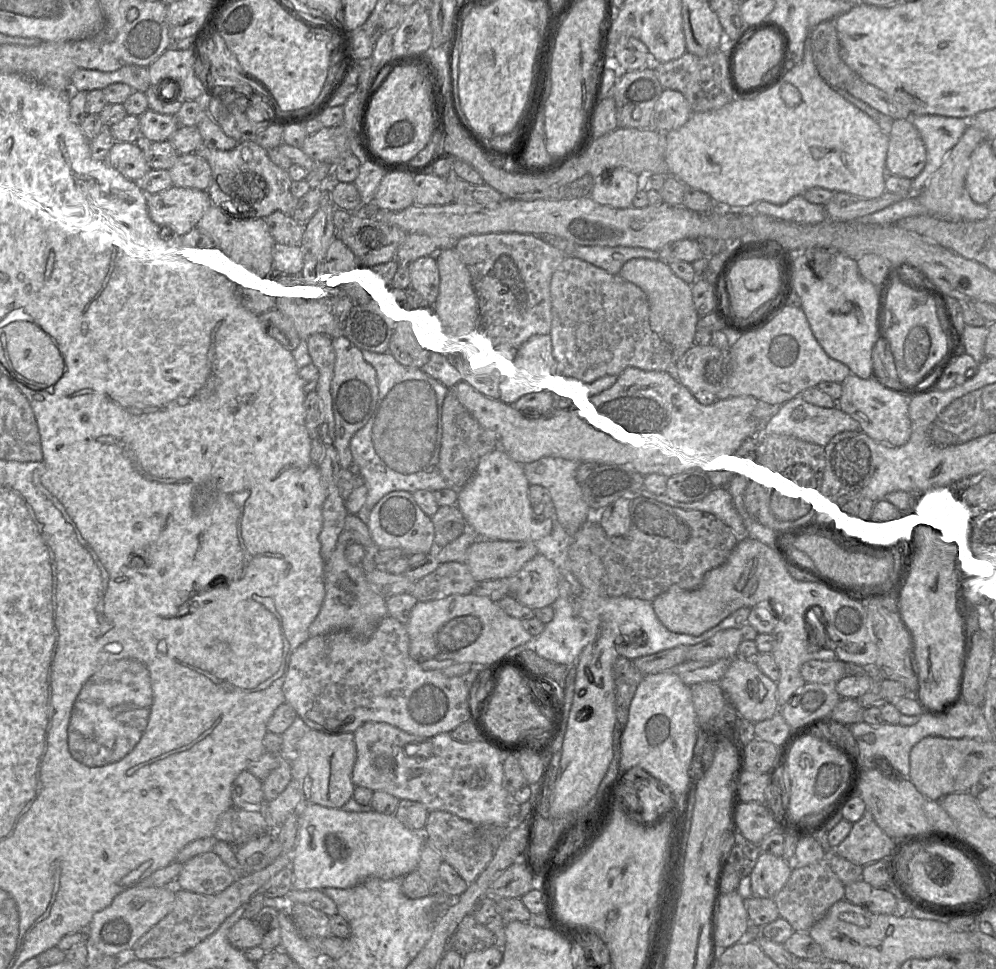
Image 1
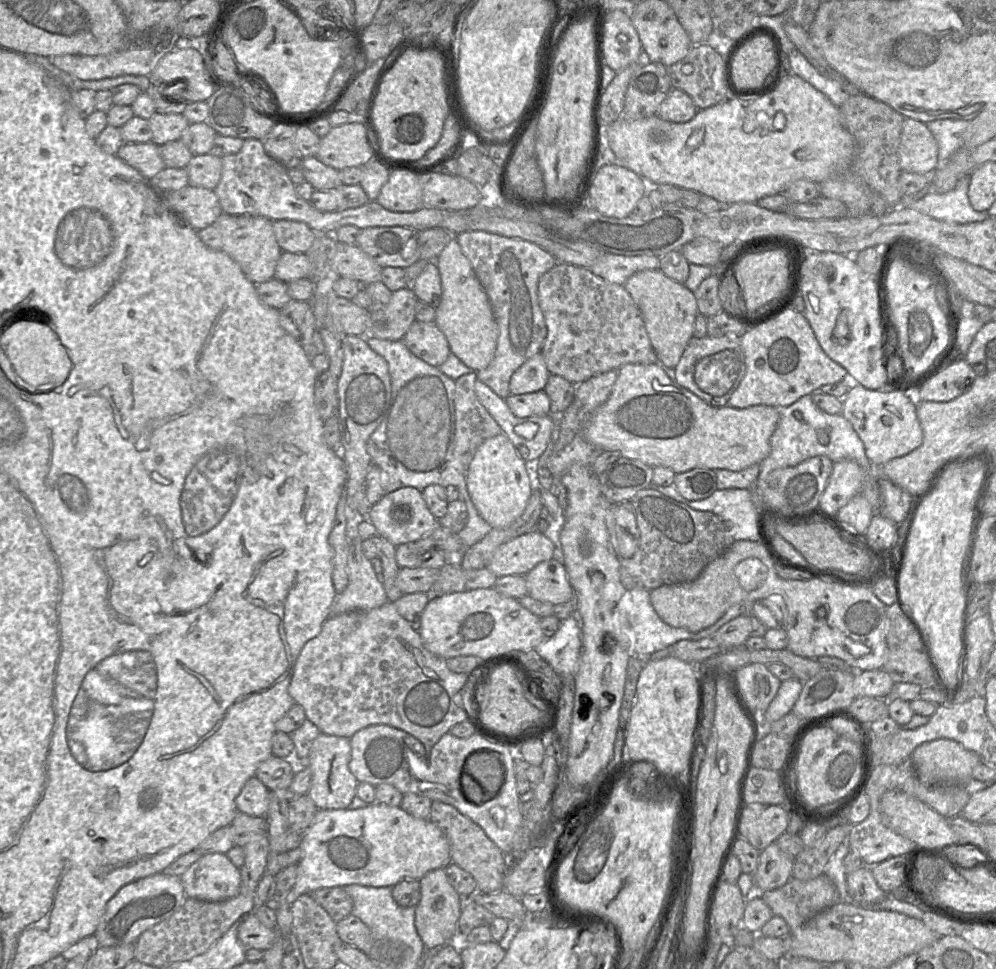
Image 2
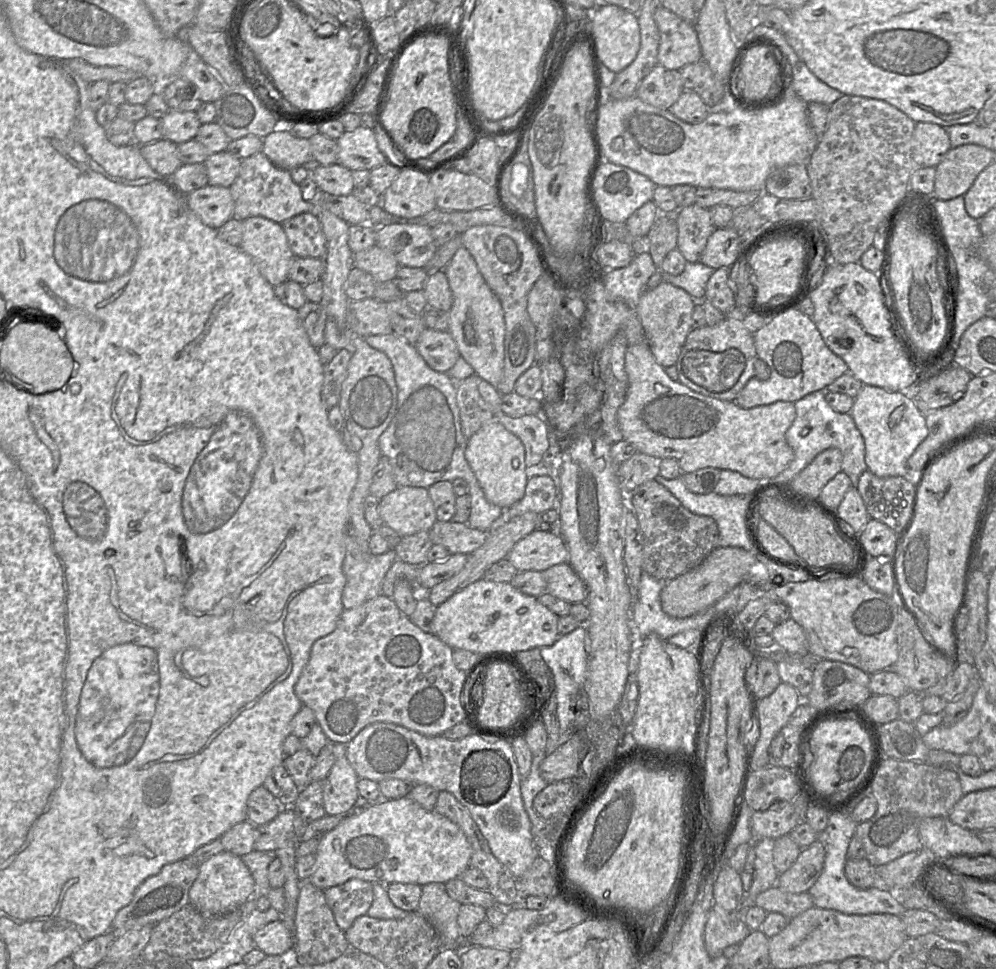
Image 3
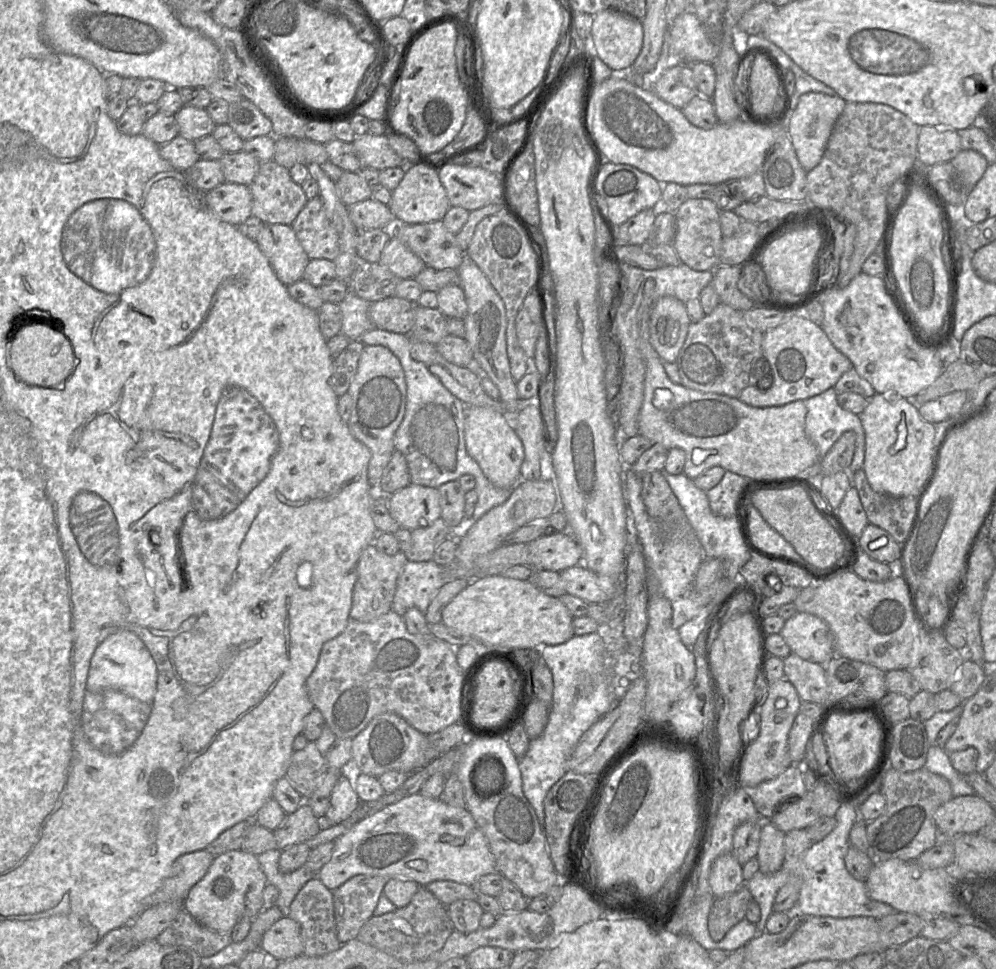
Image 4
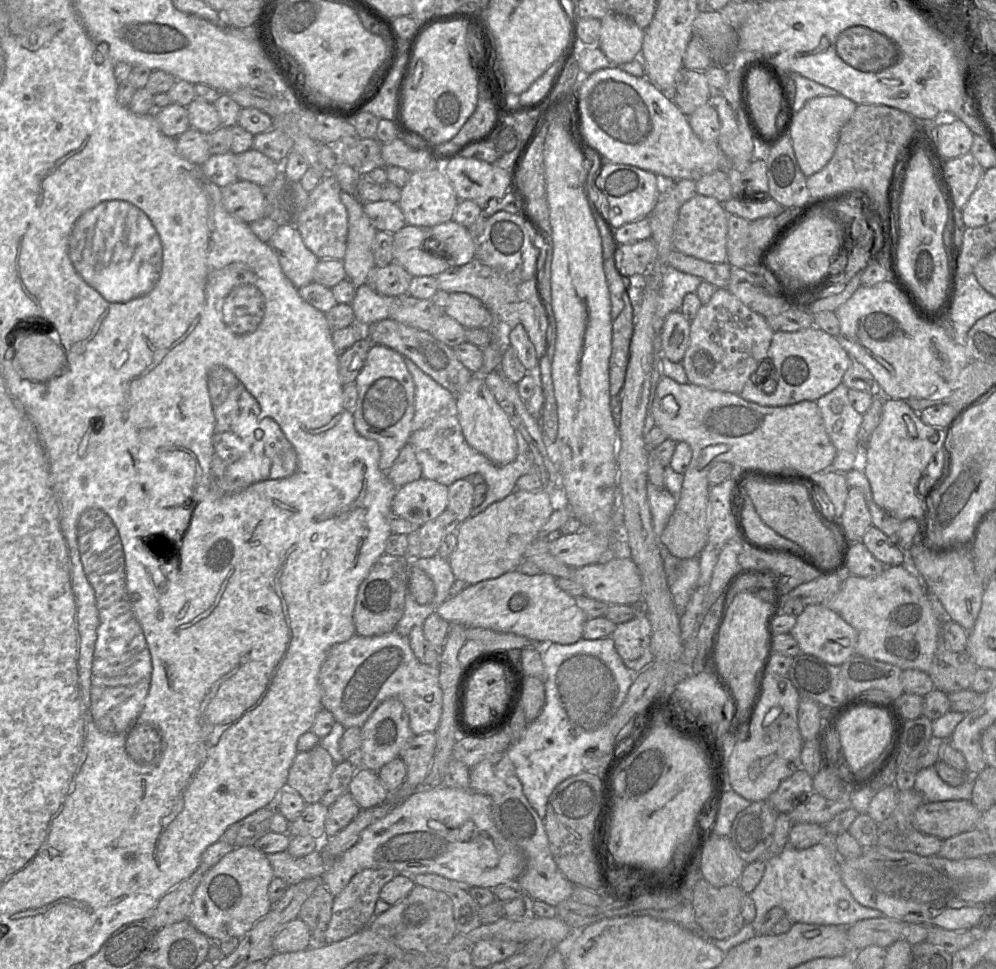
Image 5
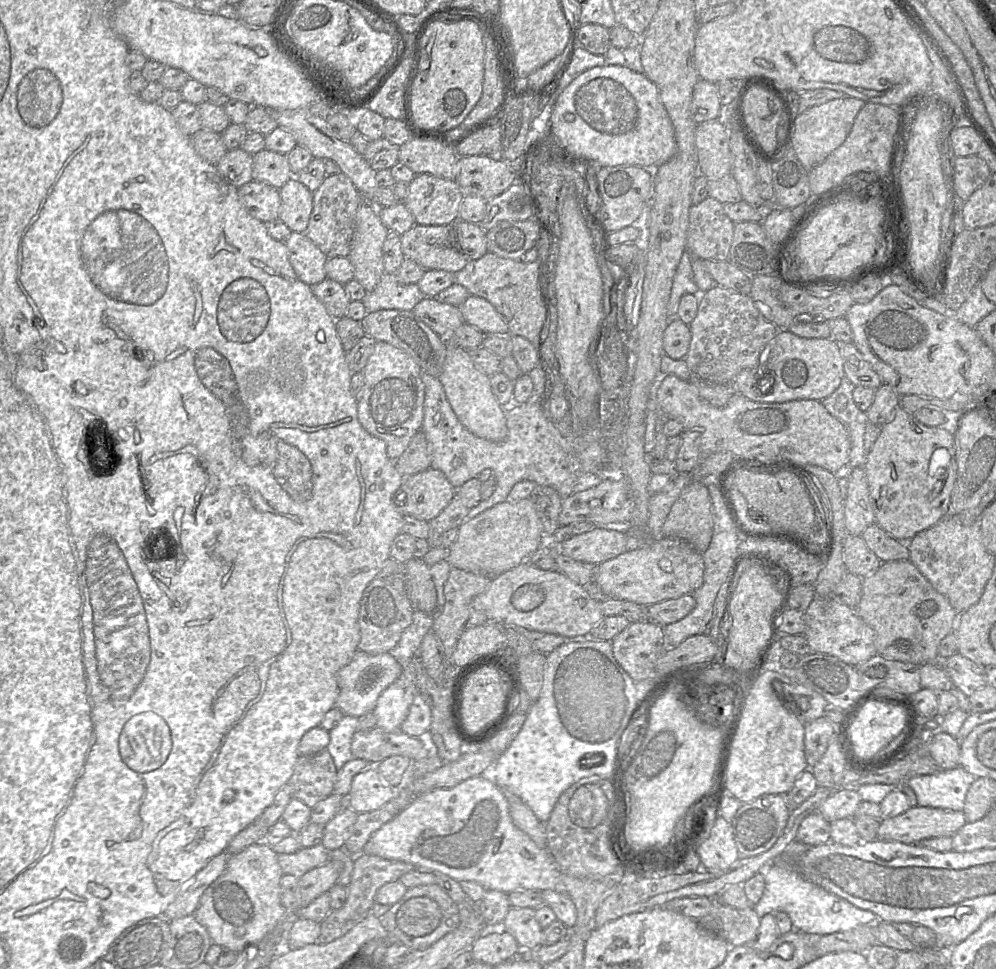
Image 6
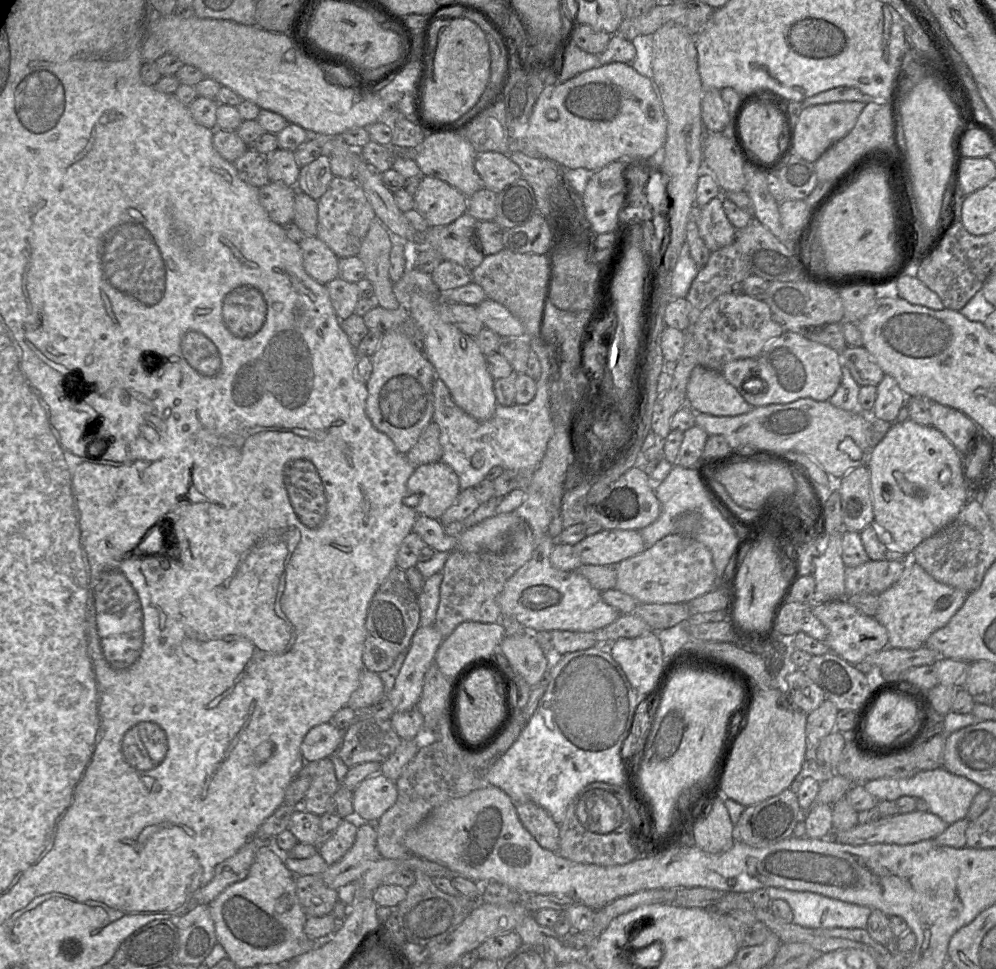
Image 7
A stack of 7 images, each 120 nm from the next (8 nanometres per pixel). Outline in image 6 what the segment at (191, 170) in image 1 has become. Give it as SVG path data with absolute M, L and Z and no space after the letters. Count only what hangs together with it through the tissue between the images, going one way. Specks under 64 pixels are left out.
M263 149L252 155L253 180L268 183L280 189L284 183L294 177L287 154Z

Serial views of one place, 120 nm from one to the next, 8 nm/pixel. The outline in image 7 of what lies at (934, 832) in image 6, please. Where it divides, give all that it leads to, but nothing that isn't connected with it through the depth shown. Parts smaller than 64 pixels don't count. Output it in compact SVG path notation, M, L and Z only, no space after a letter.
M913 811L911 813L896 814L890 817L881 817L879 820L867 823L858 824L854 828L843 831L834 832L832 825L832 832L830 837L838 843L849 845L864 845L864 844L897 844L907 845L917 843L923 840L935 839L942 834L949 824L943 821L939 816L927 811Z

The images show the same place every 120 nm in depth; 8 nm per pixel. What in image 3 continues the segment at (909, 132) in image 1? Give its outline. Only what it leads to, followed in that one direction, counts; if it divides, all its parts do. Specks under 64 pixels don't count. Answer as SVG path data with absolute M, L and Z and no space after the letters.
M917 122L912 139L914 167L936 167L951 149L949 135L943 126Z

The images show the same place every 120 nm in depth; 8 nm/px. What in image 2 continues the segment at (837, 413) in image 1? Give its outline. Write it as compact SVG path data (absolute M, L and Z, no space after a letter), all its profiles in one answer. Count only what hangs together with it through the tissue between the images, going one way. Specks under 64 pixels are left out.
M805 395L788 407L778 409L780 417L770 438L770 453L760 462L757 480L764 480L773 470L793 467L815 456L826 456L834 463L845 459L853 460L870 476L871 462L866 456L864 442L842 414L824 412L813 402L811 395Z

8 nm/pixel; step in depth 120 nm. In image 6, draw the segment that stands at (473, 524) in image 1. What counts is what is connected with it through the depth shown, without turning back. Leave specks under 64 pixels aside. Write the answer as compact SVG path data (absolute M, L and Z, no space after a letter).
M447 343L446 358L438 379L452 410L468 431L492 442L502 442L506 438L505 415L492 392L490 377L475 367L465 349Z

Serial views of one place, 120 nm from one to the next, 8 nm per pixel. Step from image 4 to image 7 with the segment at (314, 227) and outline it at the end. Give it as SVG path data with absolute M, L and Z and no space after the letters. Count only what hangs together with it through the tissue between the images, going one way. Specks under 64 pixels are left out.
M333 177L326 192L317 200L318 219L316 237L339 258L356 256L369 230L375 212L364 191L354 179Z

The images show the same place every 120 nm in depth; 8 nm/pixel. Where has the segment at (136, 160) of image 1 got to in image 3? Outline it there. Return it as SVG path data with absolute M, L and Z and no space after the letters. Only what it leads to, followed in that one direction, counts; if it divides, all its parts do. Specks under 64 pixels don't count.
M167 139L140 145L140 152L151 168L163 177L170 177L182 165L177 144Z

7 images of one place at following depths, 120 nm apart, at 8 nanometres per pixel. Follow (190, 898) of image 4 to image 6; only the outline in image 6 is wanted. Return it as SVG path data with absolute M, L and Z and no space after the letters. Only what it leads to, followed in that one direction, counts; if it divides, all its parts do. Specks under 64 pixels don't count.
M260 841L230 856L225 871L204 891L193 913L197 922L208 931L212 944L240 953L246 946L262 941L281 921L287 920L288 911L280 900L280 879L283 874L277 853L269 842Z

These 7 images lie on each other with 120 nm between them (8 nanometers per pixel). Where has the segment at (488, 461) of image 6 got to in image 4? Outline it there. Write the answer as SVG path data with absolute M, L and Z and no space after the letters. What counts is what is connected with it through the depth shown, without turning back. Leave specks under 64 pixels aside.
M377 328L365 332L360 341L364 345L379 345L389 349L400 361L403 368L407 386L406 409L404 418L395 432L394 447L400 451L407 462L410 484L438 488L449 481L458 480L462 475L470 474L475 478L475 490L478 494L478 501L474 509L472 520L479 520L492 508L506 502L512 494L514 487L502 489L495 487L484 475L478 463L466 451L464 438L464 417L465 405L455 397L442 383L434 376L425 364L416 361L410 353L411 338L407 334L393 333Z

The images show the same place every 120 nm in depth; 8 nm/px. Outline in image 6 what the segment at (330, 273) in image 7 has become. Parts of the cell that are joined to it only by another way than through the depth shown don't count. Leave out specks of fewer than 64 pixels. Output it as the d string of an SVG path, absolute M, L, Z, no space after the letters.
M292 232L284 243L289 262L302 282L312 286L327 278L324 265L328 257L304 233Z

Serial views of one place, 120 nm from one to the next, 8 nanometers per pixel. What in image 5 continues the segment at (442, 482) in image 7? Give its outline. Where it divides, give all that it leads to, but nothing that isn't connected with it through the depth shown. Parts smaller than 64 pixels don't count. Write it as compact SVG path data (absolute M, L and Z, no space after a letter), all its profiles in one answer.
M419 478L394 491L391 510L399 517L422 526L447 509L448 487Z

